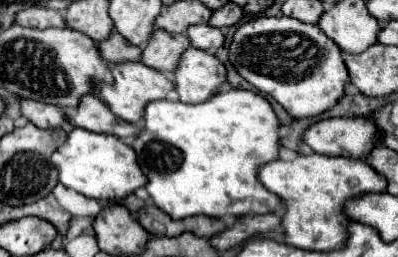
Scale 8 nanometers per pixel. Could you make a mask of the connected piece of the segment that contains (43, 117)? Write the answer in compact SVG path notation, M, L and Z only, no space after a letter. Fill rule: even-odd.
M21 100L21 110L23 110L23 116L29 118L29 122L33 122L37 128L63 128L67 124L65 110L55 108L53 104L43 104L43 102L35 102L35 100Z

